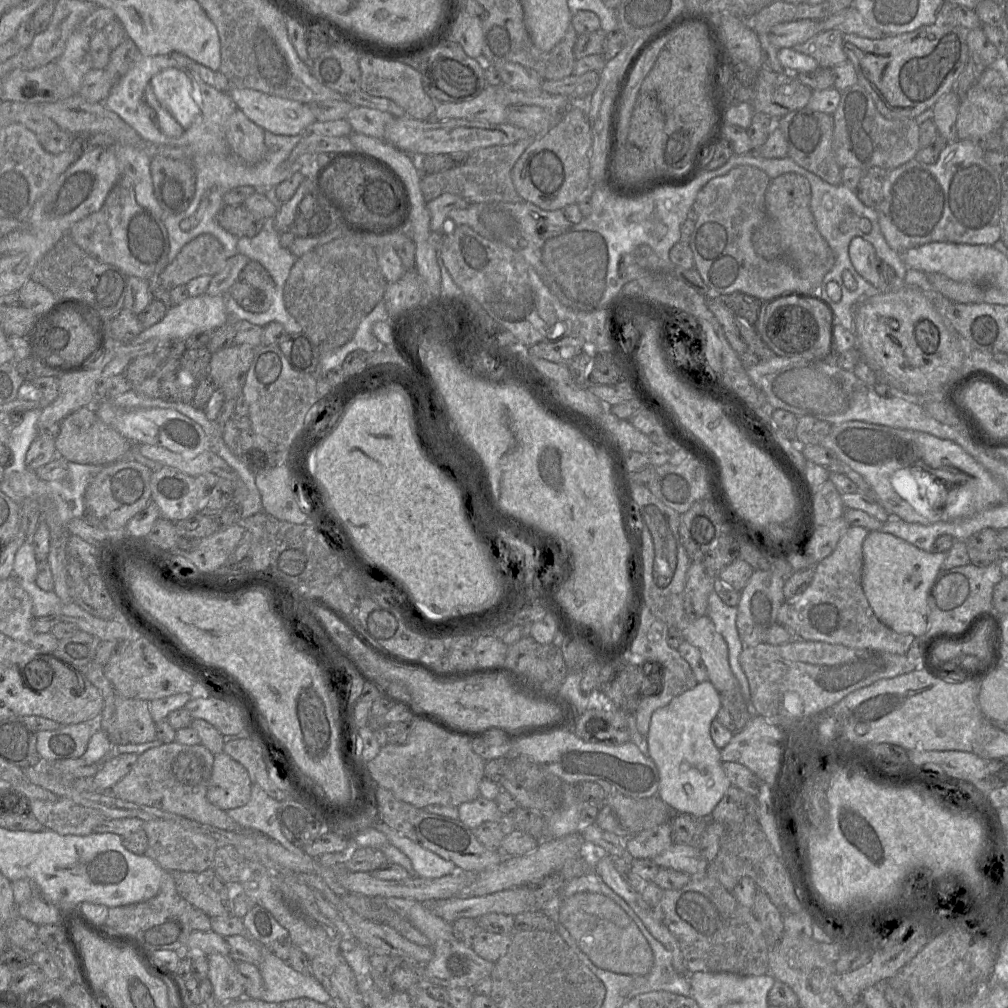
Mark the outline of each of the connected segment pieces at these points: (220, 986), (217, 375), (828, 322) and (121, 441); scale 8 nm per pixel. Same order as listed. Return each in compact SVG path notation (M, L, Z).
M219 953L208 955L207 961L207 978L212 984L217 1003L244 998L244 979L237 970L237 962Z
M234 344L212 355L208 377L226 398L237 399L242 394L254 353L255 347Z
M788 296L768 304L762 303L754 328L763 343L777 356L828 362L833 325L832 315L820 301Z
M83 406L67 415L60 423L55 446L60 457L79 464L107 465L130 454L132 442L105 424L95 413L93 406Z

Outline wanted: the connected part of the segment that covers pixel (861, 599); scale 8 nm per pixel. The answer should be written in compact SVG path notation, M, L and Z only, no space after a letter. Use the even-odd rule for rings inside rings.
M848 527L835 550L814 567L814 576L807 588L802 593L784 601L778 610L777 623L791 630L793 637L840 644L853 649L873 649L906 655L915 637L911 634L898 634L883 624L875 616L862 589L862 545L869 532L864 527Z

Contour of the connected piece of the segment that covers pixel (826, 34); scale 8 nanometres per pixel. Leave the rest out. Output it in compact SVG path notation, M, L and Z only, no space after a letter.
M825 30L792 49L811 56L821 67L833 68L848 60L843 48L843 35L839 30Z

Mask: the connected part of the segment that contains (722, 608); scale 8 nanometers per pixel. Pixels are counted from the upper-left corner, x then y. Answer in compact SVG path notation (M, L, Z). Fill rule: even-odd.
M714 590L709 594L707 616L727 643L731 671L738 680L744 699L750 704L750 686L739 662L739 655L743 646L736 626L737 613L737 607L725 604Z

